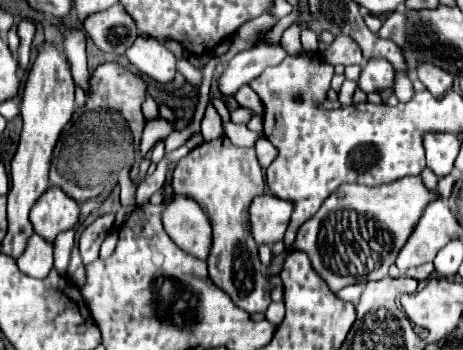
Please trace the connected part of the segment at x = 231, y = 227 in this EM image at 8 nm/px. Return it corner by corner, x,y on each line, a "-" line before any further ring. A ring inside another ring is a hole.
228,137
206,141
182,157
172,175
172,187
178,195
192,197
206,213
212,225
214,243
208,259
210,279
226,291
232,301
248,313
264,313
270,305
272,285
262,273
258,259
258,245
248,225
248,205
254,197
264,193
264,171
258,163
256,151
250,147
236,147
-
238,245
238,273
234,273
234,249

